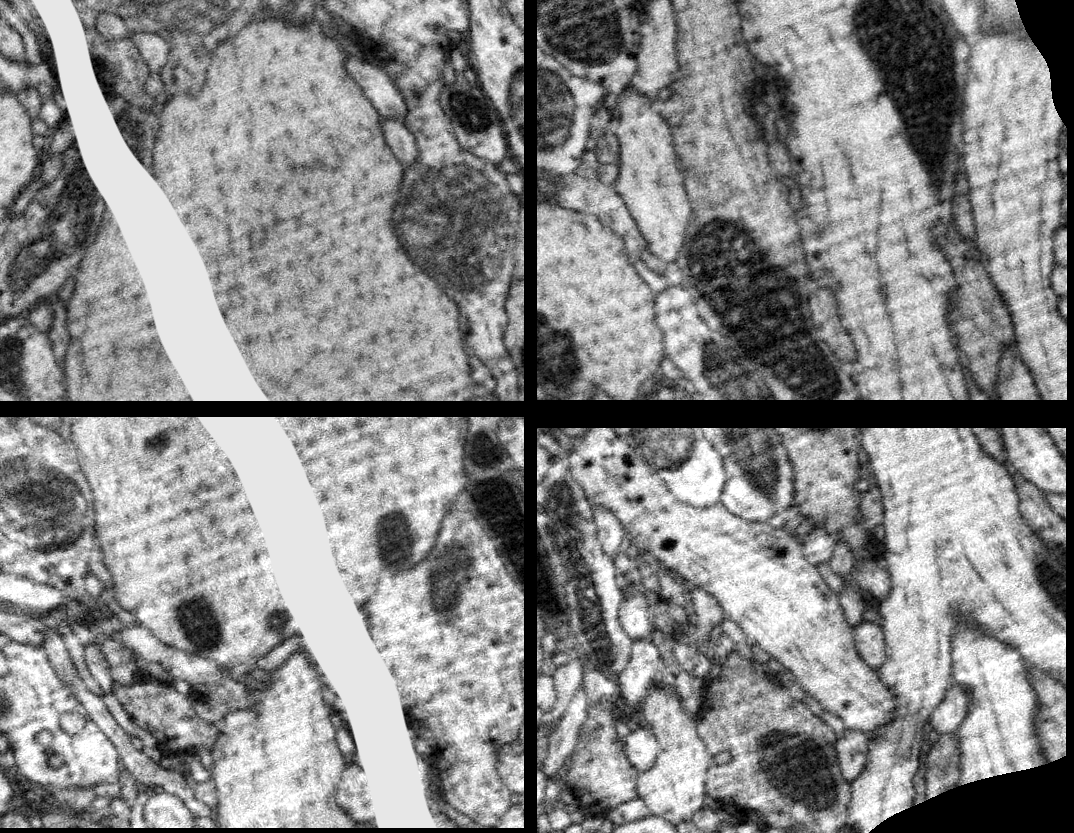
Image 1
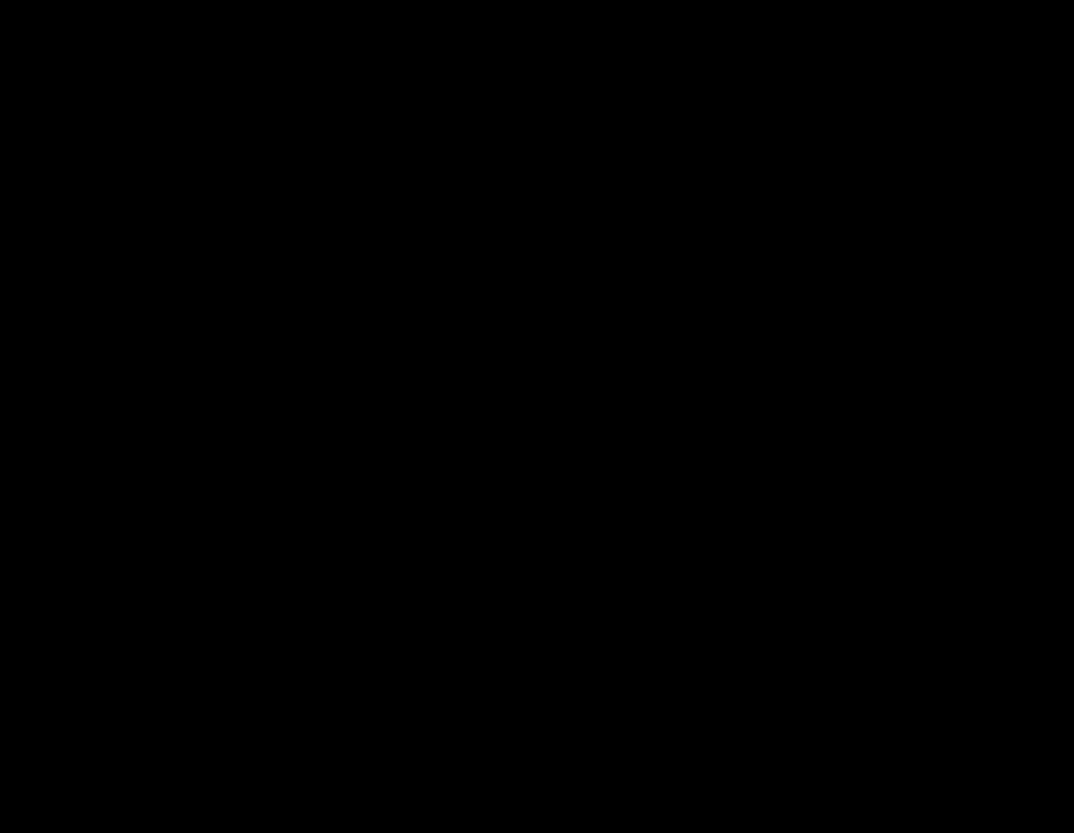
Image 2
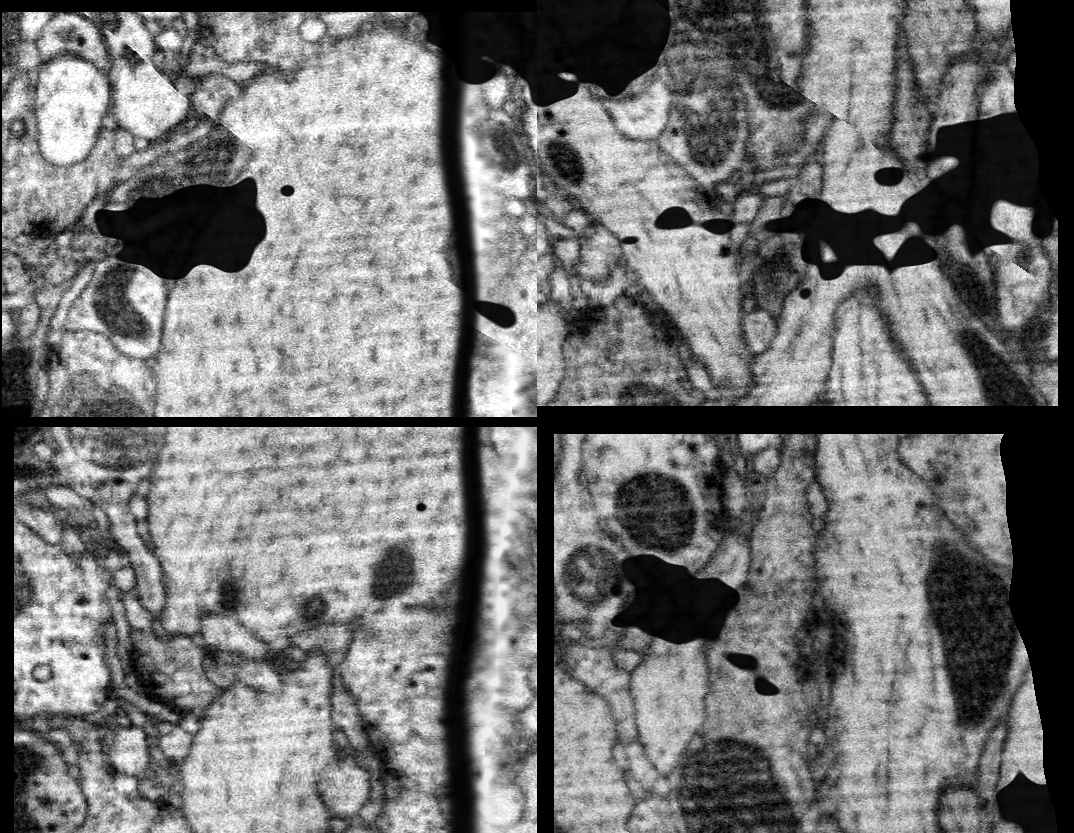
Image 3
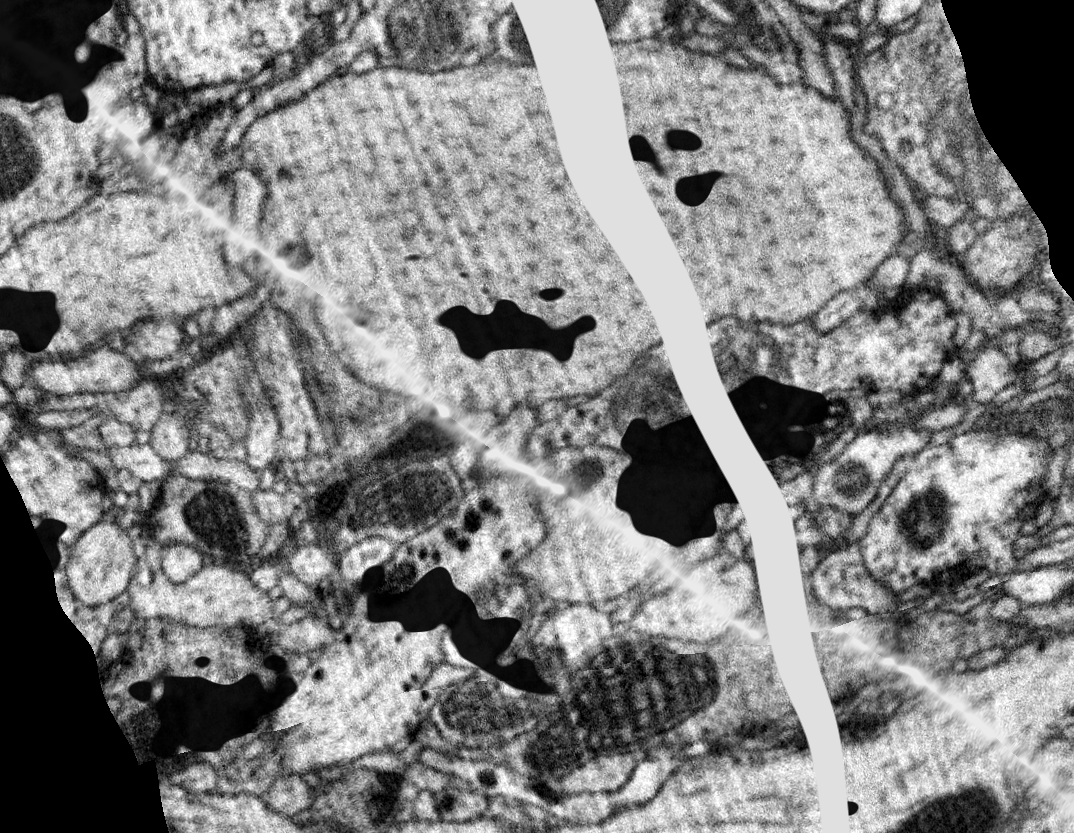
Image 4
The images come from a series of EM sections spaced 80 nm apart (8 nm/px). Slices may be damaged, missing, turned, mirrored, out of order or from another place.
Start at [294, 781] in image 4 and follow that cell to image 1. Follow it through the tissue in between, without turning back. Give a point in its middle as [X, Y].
[871, 643]

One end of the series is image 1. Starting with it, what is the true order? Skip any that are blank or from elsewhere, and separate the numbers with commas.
1, 3, 4

